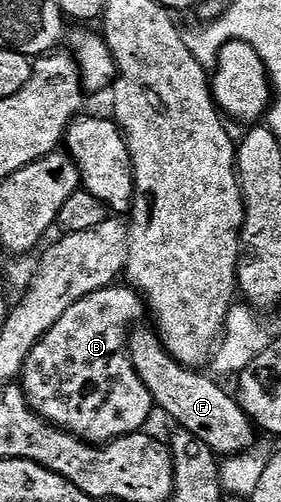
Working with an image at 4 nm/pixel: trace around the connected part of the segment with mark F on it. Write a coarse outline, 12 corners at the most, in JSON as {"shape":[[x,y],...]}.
{"shape":[[151,327],[128,357],[153,405],[217,457],[258,429],[219,379],[175,360]]}

